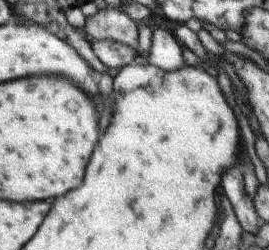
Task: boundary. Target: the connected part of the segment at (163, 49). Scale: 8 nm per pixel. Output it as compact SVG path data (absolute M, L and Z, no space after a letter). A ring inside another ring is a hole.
M162 28L151 30L150 48L146 62L163 71L173 71L185 65L180 55L182 46L178 40Z

